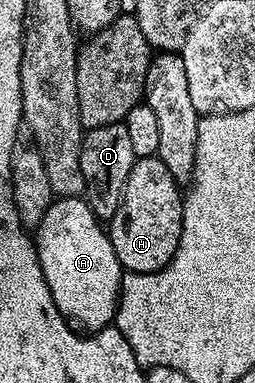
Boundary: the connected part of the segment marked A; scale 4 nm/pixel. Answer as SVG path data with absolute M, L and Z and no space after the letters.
M81 197L54 198L51 209L43 213L43 221L35 228L35 242L47 289L51 289L51 297L61 316L69 320L74 328L85 333L102 331L104 327L110 326L117 313L117 296L121 293L123 268L119 257L115 257L108 230L88 202Z

